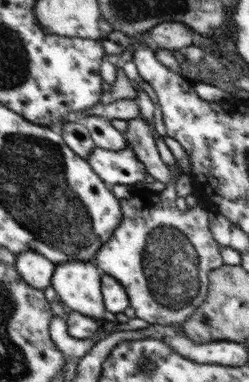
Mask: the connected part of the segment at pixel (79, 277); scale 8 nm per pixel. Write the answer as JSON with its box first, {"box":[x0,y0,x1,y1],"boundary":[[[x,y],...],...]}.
{"box":[51,260,116,321],"boundary":[[[72,260],[57,264],[51,279],[60,304],[98,320],[116,321],[103,304],[101,271],[93,262]]]}

